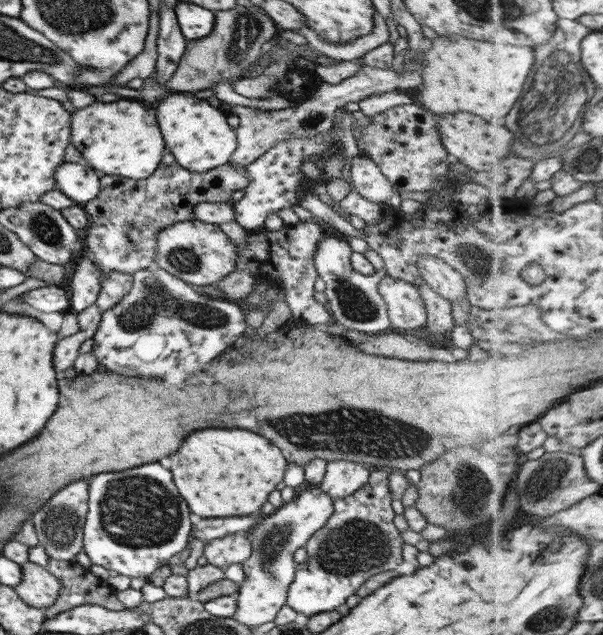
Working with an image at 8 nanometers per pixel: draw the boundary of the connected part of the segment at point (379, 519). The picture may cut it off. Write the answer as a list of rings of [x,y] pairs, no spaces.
[[[371,469],[367,482],[355,492],[332,500],[332,513],[327,522],[304,544],[307,558],[305,562],[296,565],[293,580],[287,589],[285,605],[301,613],[305,618],[323,611],[333,611],[333,608],[341,606],[348,596],[353,595],[364,580],[378,572],[393,570],[402,562],[400,552],[403,541],[392,521],[394,513],[390,506],[387,475],[386,469]]]

